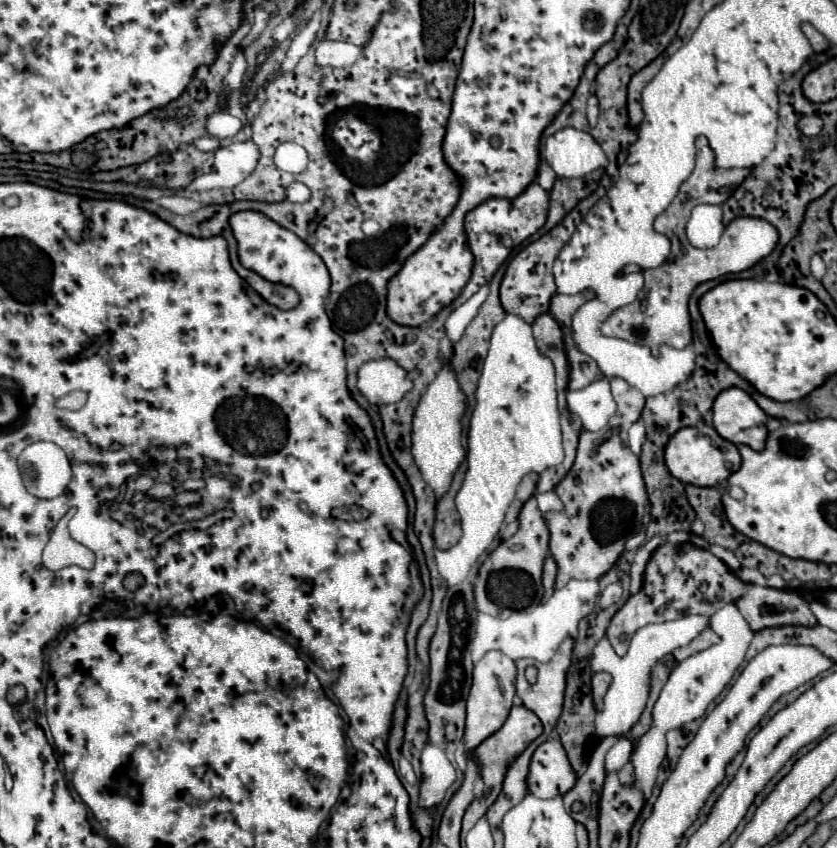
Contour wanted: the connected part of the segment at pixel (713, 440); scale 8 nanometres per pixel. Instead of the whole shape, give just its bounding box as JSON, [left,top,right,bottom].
[665,425,741,487]

